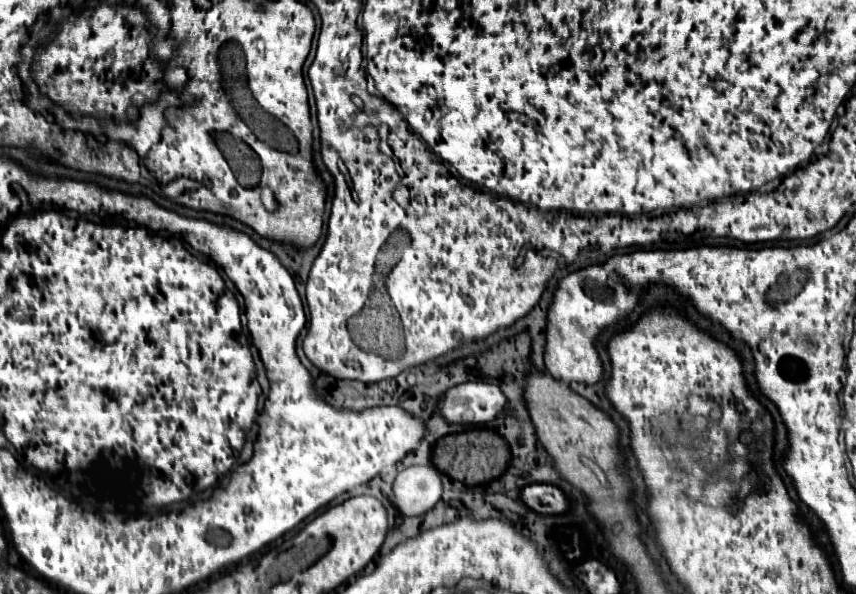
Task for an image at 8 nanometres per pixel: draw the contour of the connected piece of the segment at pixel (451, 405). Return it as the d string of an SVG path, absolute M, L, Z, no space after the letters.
M463 383L439 401L441 413L455 423L489 423L505 407L505 393L495 383Z

